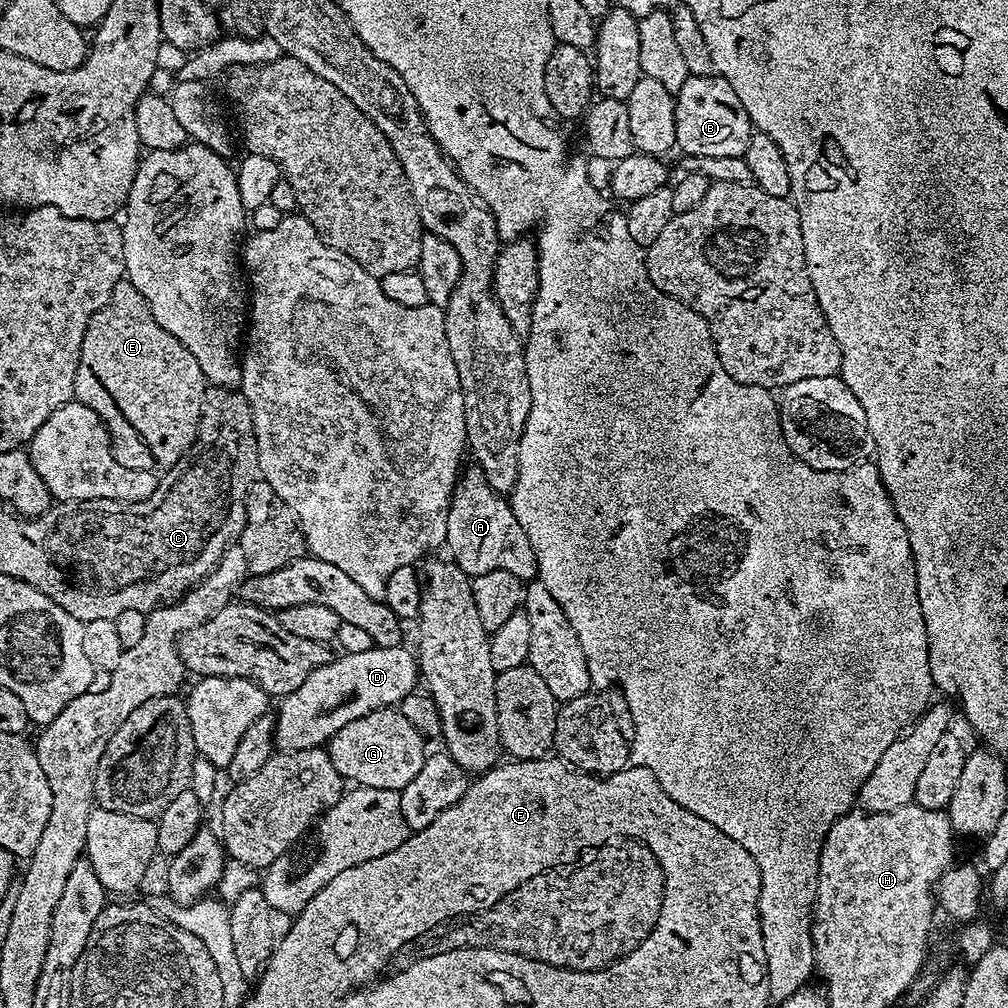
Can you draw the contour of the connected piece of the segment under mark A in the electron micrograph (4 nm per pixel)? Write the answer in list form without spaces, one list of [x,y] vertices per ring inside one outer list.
[[[479,466],[471,467],[459,473],[446,518],[446,548],[452,551],[451,559],[470,578],[490,570],[510,570],[525,582],[537,579],[534,546],[530,546],[511,503],[490,486]]]

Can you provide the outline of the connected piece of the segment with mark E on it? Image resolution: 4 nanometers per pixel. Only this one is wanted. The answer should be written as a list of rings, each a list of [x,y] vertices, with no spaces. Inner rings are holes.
[[[121,278],[116,283],[110,294],[110,302],[106,302],[106,306],[102,306],[102,310],[98,310],[90,318],[86,334],[82,338],[80,355],[102,385],[106,386],[130,425],[138,430],[157,465],[167,470],[178,463],[196,441],[206,381],[202,374],[202,366],[198,366],[194,354],[190,354],[190,350],[186,350],[182,342],[178,342],[166,330],[162,330],[162,326],[158,326],[146,298],[138,294],[138,286],[134,286],[126,278]]]

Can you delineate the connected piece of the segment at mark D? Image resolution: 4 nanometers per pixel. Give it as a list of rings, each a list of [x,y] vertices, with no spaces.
[[[405,646],[395,648],[377,648],[362,650],[362,654],[350,654],[349,652],[337,655],[328,663],[318,666],[288,696],[279,701],[280,709],[274,712],[275,719],[275,743],[281,749],[293,752],[294,750],[304,750],[306,748],[319,748],[327,745],[335,732],[340,732],[342,726],[354,722],[354,718],[362,718],[371,712],[377,712],[380,708],[391,708],[399,705],[400,700],[407,695],[415,693],[418,686],[418,656]]]

